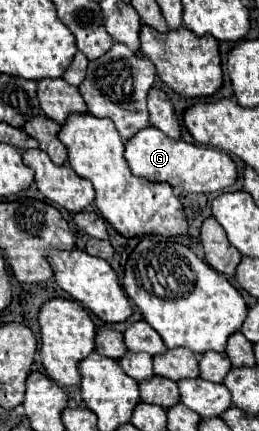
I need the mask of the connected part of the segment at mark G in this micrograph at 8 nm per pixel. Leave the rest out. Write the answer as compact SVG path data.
M153 126L139 130L139 134L125 144L125 158L135 176L145 180L167 180L179 192L219 192L233 186L237 180L237 166L227 154L215 148L173 140Z

